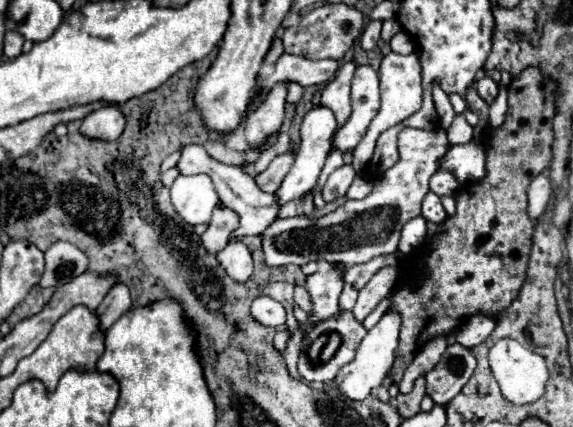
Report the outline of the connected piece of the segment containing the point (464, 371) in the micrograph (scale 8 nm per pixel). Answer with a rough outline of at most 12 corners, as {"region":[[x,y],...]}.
{"region":[[454,342],[426,374],[428,396],[448,404],[470,380],[476,358]]}

